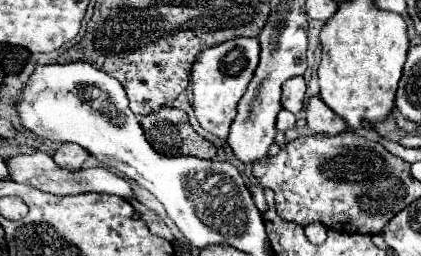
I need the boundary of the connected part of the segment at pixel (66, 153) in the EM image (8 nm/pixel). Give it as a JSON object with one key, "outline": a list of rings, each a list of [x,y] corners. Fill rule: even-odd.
{"outline":[[[62,144],[54,154],[54,162],[66,170],[80,170],[86,158],[88,152],[76,144]]]}

